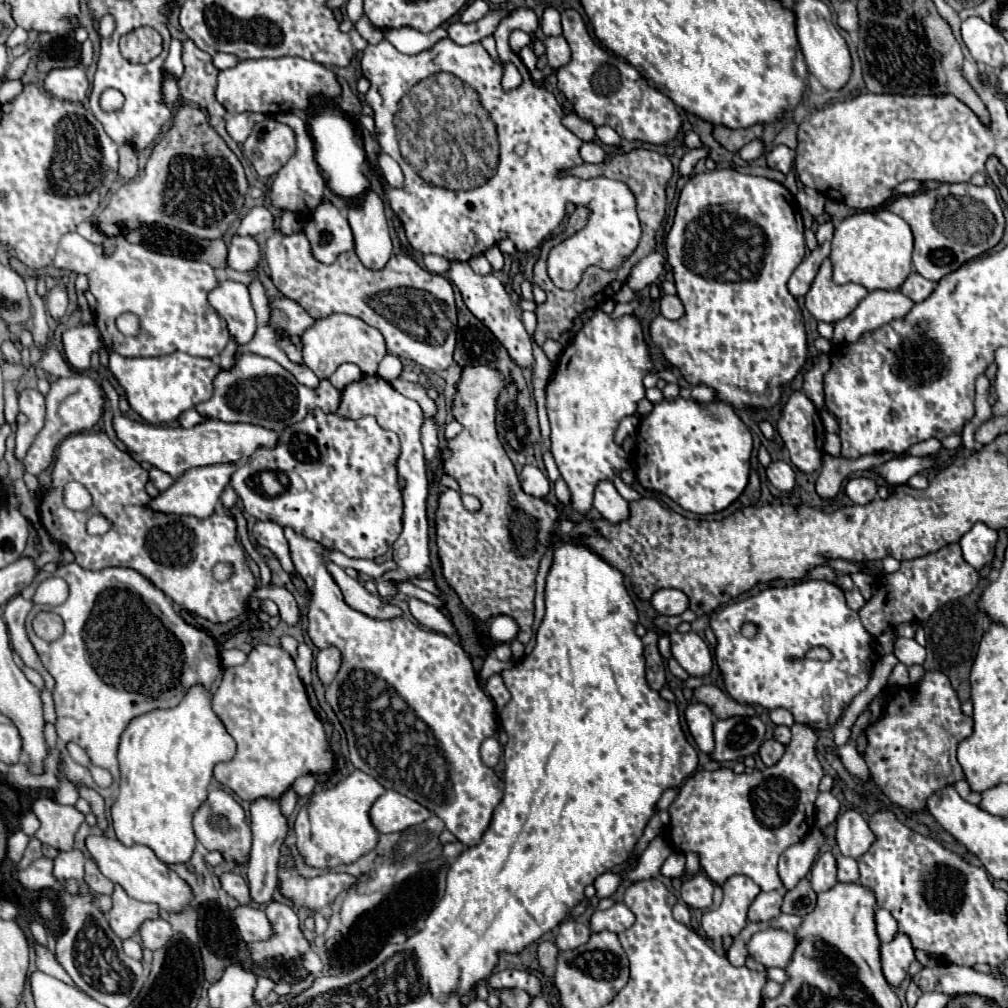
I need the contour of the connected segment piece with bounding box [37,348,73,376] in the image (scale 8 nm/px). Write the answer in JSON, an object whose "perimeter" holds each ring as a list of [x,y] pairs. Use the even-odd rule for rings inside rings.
{"perimeter":[[[55,348],[47,350],[47,354],[39,360],[37,366],[41,366],[41,364],[47,364],[47,372],[55,374],[55,376],[69,376],[69,374],[73,374],[71,366],[63,360],[63,356]]]}

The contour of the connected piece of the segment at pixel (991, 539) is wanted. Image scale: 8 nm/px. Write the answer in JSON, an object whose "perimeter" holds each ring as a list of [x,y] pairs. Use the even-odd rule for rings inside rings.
{"perimeter":[[[977,522],[961,540],[963,558],[975,568],[981,570],[985,564],[993,560],[995,544],[997,544],[997,530],[989,528],[983,522]]]}

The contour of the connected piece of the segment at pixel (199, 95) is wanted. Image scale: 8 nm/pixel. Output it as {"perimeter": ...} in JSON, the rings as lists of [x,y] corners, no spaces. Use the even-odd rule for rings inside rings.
{"perimeter":[[[185,40],[183,64],[185,72],[177,80],[183,100],[205,108],[209,116],[225,116],[223,106],[215,100],[215,74],[219,70],[213,66],[211,54],[199,50],[191,40]]]}

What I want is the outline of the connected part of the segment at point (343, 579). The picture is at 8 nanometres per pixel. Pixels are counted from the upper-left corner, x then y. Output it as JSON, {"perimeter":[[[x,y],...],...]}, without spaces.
{"perimeter":[[[327,562],[327,570],[331,572],[331,576],[335,578],[337,586],[341,588],[343,592],[343,598],[345,602],[361,612],[361,614],[367,614],[369,618],[375,618],[375,620],[393,620],[393,618],[401,618],[403,616],[403,610],[397,608],[397,606],[391,606],[391,604],[385,604],[381,602],[377,596],[369,594],[361,584],[359,580],[351,578],[345,574],[343,568],[335,566],[333,562]]]}

